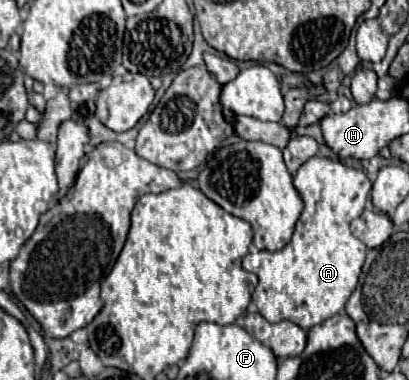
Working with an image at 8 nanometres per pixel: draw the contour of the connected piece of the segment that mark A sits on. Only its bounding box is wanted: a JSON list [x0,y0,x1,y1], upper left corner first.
[242,156,371,330]

